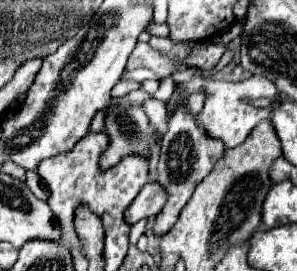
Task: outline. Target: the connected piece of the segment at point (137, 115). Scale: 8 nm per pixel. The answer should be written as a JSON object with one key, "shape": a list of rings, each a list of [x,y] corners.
{"shape":[[[109,102],[105,108],[105,134],[109,146],[99,156],[101,170],[113,168],[131,154],[151,156],[151,138],[155,140],[155,128],[143,110],[143,104]]]}

